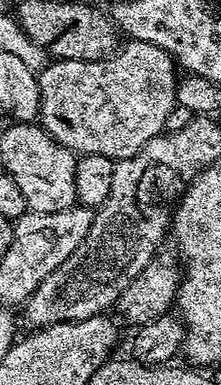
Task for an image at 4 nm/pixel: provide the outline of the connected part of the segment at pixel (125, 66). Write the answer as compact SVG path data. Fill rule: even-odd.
M132 41L101 61L58 61L39 70L39 124L57 145L77 155L100 155L112 162L130 159L150 139L165 132L169 115L178 108L176 87L178 66L171 55L141 41Z

